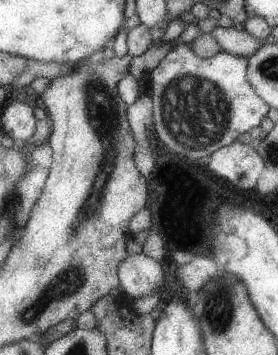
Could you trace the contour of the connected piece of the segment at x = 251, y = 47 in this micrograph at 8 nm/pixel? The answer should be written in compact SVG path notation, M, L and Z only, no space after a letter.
M235 27L214 28L211 32L214 40L222 46L222 51L248 58L258 52L260 41L248 30L237 30Z

